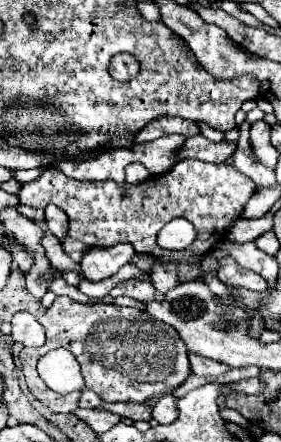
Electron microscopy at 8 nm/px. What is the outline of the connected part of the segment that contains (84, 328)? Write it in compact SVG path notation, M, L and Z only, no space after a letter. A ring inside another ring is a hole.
M56 297L52 307L38 319L46 329L46 343L36 349L22 349L20 361L26 377L26 385L32 395L42 401L54 413L72 413L78 409L78 399L82 393L68 393L62 397L40 379L36 371L36 363L50 349L64 347L72 351L82 367L82 377L86 387L94 391L104 401L134 401L144 403L148 399L160 399L162 395L174 391L178 385L186 381L190 375L188 351L182 339L178 339L178 331L168 327L154 317L146 315L146 311L104 305L104 303L78 303L70 297ZM90 335L90 353L86 351L86 339Z

